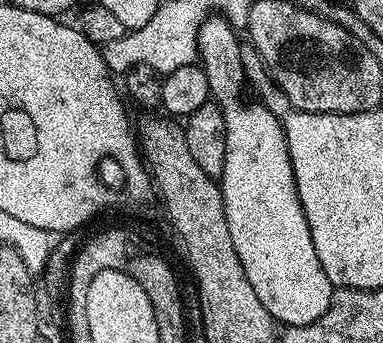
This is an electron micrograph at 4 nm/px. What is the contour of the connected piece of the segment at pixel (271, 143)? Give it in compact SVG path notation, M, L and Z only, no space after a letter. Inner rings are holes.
M209 17L204 20L204 24L200 26L200 50L198 52L198 62L203 67L204 72L208 74L210 81L210 93L212 99L222 108L224 113L224 124L226 125L226 157L224 158L224 174L222 176L222 190L224 192L224 208L226 209L226 225L232 227L232 240L234 241L234 249L238 253L238 257L242 261L242 269L248 275L250 286L258 293L258 301L262 301L262 305L266 305L266 313L270 313L276 318L277 324L287 325L288 327L301 327L302 325L310 325L314 321L318 321L318 317L322 313L326 313L328 301L330 298L330 284L326 277L326 269L320 267L318 261L318 253L312 251L312 238L310 237L310 225L304 220L304 210L302 209L302 201L296 196L296 182L294 181L294 169L288 161L288 146L286 145L286 133L280 125L280 119L274 117L270 113L270 109L266 109L263 105L255 105L256 107L247 107L240 100L240 83L242 87L242 68L240 65L240 53L242 50L242 42L234 33L234 28L227 19L223 17Z

